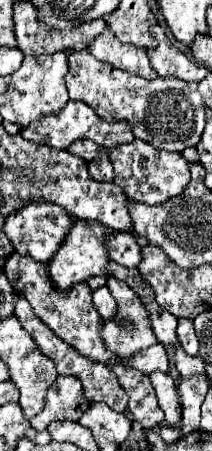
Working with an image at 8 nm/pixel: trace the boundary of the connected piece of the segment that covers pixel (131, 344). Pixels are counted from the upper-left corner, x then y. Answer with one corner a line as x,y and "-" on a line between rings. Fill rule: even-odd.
108,277
108,289
112,291
118,313
114,321
106,321
102,329
102,341
104,345
116,353
118,357
128,357
144,347
150,347
156,341
152,333
152,323
148,317
148,311
144,309
144,303
140,297
122,281
116,281
116,277

